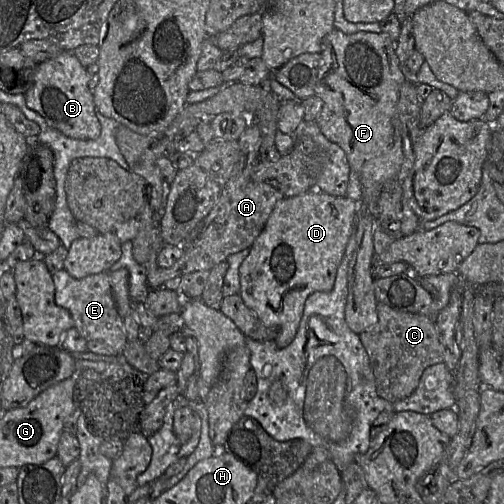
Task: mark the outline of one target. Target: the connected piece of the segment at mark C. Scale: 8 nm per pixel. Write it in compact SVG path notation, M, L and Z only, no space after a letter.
M377 303L377 313L377 323L360 333L359 337L368 353L377 395L394 404L415 391L426 368L444 363L443 346L433 318L397 311L382 303Z

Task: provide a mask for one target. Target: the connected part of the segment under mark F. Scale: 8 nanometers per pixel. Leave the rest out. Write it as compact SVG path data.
M334 28L329 34L323 37L321 40L321 64L319 66L317 81L315 85L314 95L319 97L323 106L316 117L315 121L321 131L321 133L331 142L336 143L345 152L348 163L352 171L355 171L360 179L362 187L362 199L361 202L365 206L365 210L372 214L374 218L377 217L377 202L380 197L382 188L386 182L395 179L401 169L401 165L404 160L404 149L403 149L403 137L402 137L402 125L398 116L398 98L399 90L402 84L407 81L404 73L401 70L401 65L398 61L395 53L395 42L385 33L374 33L359 31L353 34L345 34L340 30Z

